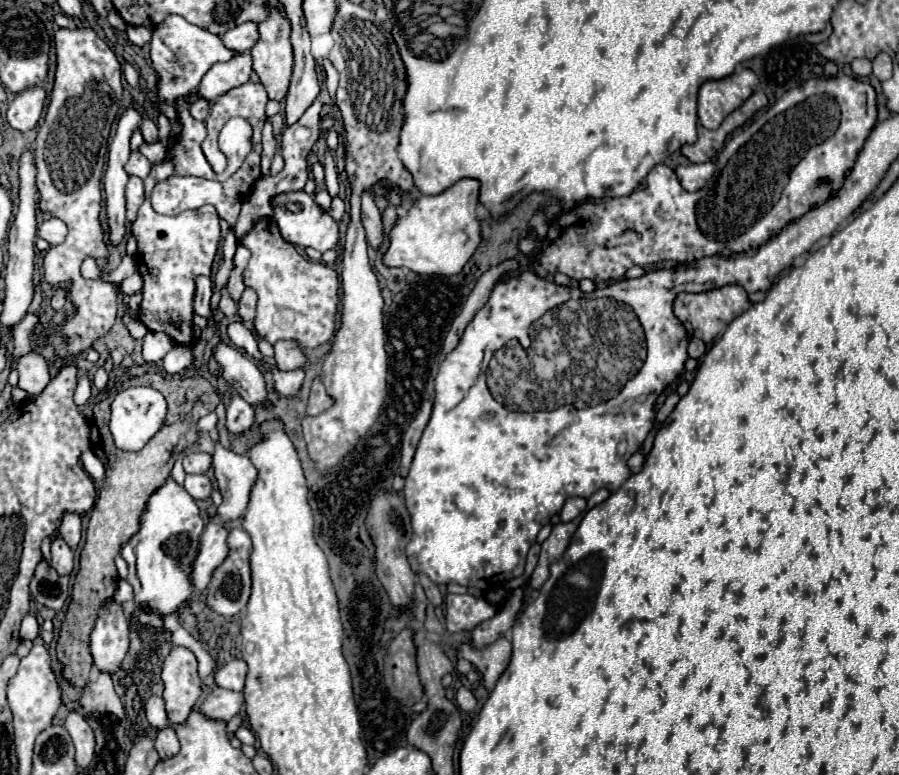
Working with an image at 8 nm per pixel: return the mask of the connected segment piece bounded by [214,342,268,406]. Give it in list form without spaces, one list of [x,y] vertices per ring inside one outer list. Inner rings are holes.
[[[218,342],[214,350],[214,360],[222,368],[224,380],[252,406],[258,402],[268,404],[268,392],[264,384],[264,376],[252,360],[248,360],[238,348],[226,342]]]

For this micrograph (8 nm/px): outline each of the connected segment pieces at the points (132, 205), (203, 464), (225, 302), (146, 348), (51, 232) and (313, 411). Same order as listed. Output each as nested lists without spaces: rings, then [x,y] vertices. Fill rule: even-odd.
[[[130,176],[126,186],[126,218],[130,224],[132,220],[136,220],[136,214],[142,202],[144,202],[144,184],[138,176]]]
[[[192,452],[184,456],[184,470],[190,474],[204,474],[212,464],[212,456],[204,452]]]
[[[222,290],[222,300],[220,300],[220,310],[226,314],[226,318],[236,316],[236,304],[232,302],[232,298],[228,296],[228,290]]]
[[[148,332],[142,342],[142,358],[148,364],[160,362],[176,344],[172,344],[172,338],[164,332]]]
[[[56,218],[44,220],[42,226],[38,228],[38,236],[44,238],[46,242],[50,242],[52,246],[60,244],[66,238],[66,224],[62,220],[56,220]]]
[[[316,378],[314,384],[312,384],[312,390],[310,390],[310,398],[308,398],[306,414],[308,414],[308,416],[318,416],[320,412],[328,410],[330,406],[332,406],[332,398],[326,394],[324,384],[320,382],[320,378]]]

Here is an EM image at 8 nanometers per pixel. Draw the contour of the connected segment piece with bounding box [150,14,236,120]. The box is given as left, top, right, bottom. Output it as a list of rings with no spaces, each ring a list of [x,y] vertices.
[[[166,16],[160,24],[154,26],[154,36],[150,40],[150,58],[152,64],[156,68],[158,74],[158,92],[160,92],[160,102],[158,102],[158,110],[162,114],[166,114],[170,120],[176,116],[174,108],[164,104],[170,102],[178,96],[186,96],[190,92],[194,92],[204,76],[204,72],[216,64],[216,62],[226,62],[232,56],[236,56],[236,52],[228,50],[222,40],[216,34],[210,34],[190,22],[186,22],[182,16]]]

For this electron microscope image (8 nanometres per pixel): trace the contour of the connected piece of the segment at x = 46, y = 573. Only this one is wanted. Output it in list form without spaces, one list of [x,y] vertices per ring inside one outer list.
[[[44,558],[36,566],[36,572],[30,580],[30,592],[36,602],[60,610],[68,598],[68,588],[70,580],[68,576],[60,576]]]

